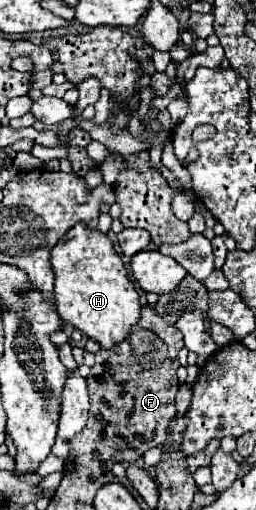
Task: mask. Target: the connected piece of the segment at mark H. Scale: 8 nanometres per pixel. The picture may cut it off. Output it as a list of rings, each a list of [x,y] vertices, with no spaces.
[[[76,223],[52,247],[50,263],[54,271],[54,299],[62,319],[98,341],[102,349],[124,341],[140,319],[140,299],[108,235],[90,229],[86,223]]]

